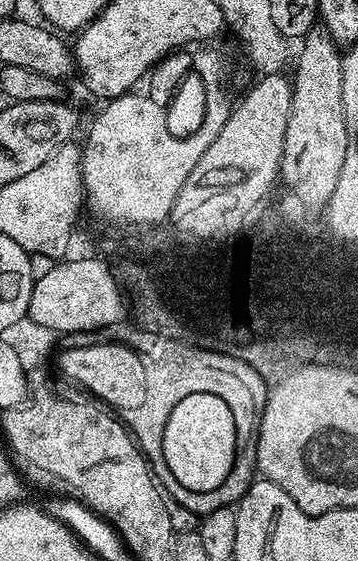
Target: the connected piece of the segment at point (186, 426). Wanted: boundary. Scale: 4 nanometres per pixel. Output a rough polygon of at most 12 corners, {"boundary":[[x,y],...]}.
{"boundary":[[222,393],[189,395],[165,424],[177,484],[223,482],[233,412]]}

